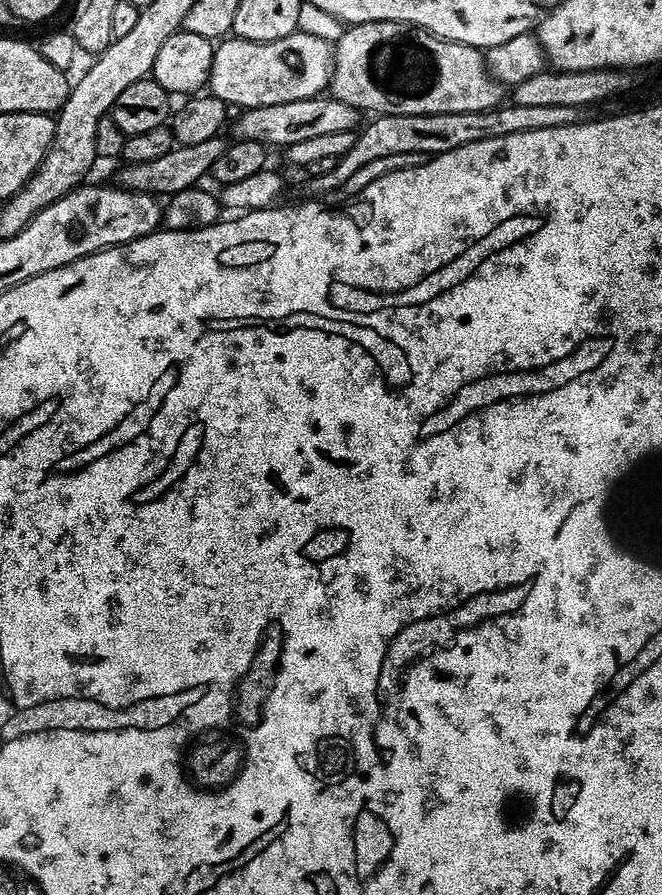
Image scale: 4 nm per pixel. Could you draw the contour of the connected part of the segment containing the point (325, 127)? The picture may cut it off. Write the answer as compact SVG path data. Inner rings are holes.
M321 94L294 102L278 102L274 106L245 108L242 116L231 125L231 135L237 140L253 140L273 149L276 147L285 150L292 143L303 142L320 134L355 129L361 123L360 116L362 117L361 109L350 106L330 94Z

